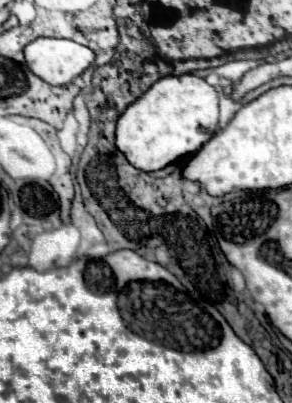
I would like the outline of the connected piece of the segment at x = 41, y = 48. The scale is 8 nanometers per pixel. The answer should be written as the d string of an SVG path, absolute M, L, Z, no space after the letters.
M39 37L25 47L27 67L49 85L67 85L95 59L93 51L69 39Z

